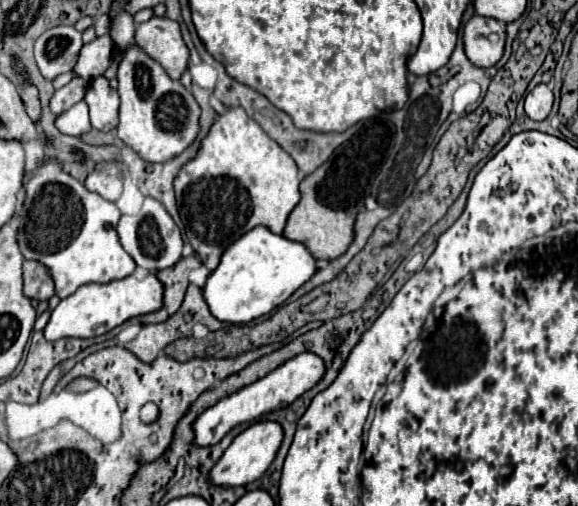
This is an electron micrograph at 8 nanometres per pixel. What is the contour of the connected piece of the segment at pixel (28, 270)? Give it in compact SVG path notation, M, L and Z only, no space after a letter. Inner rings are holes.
M24 261L24 295L36 301L48 301L54 295L54 283L40 263Z

